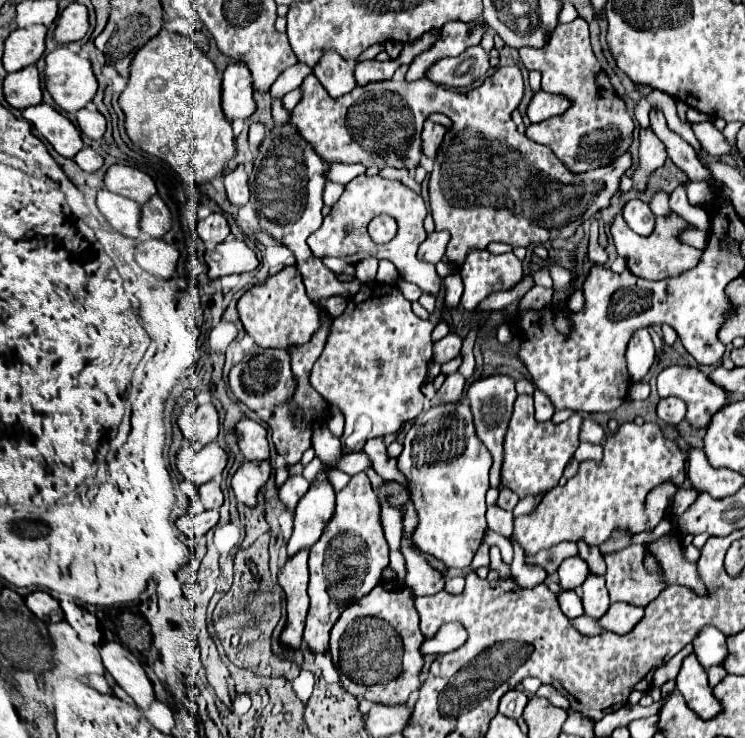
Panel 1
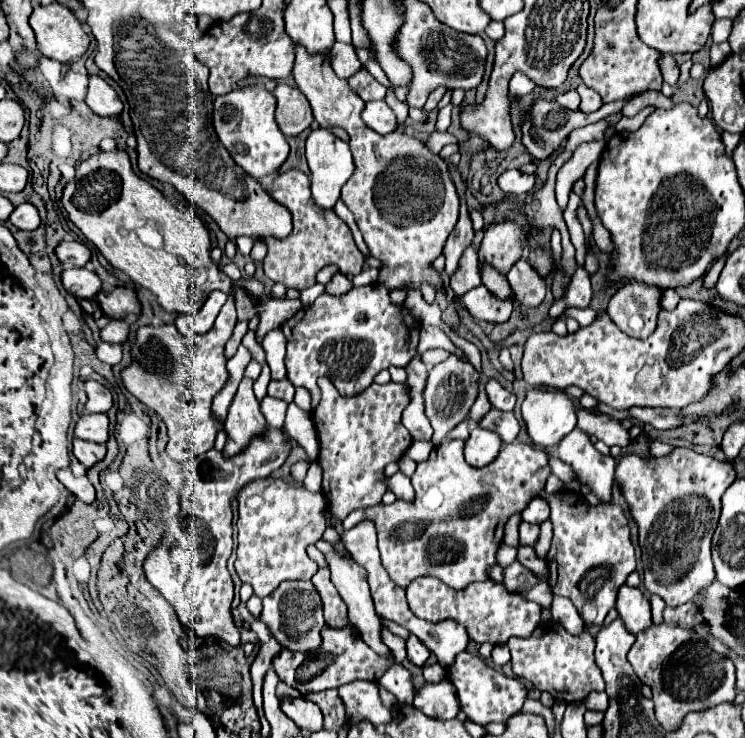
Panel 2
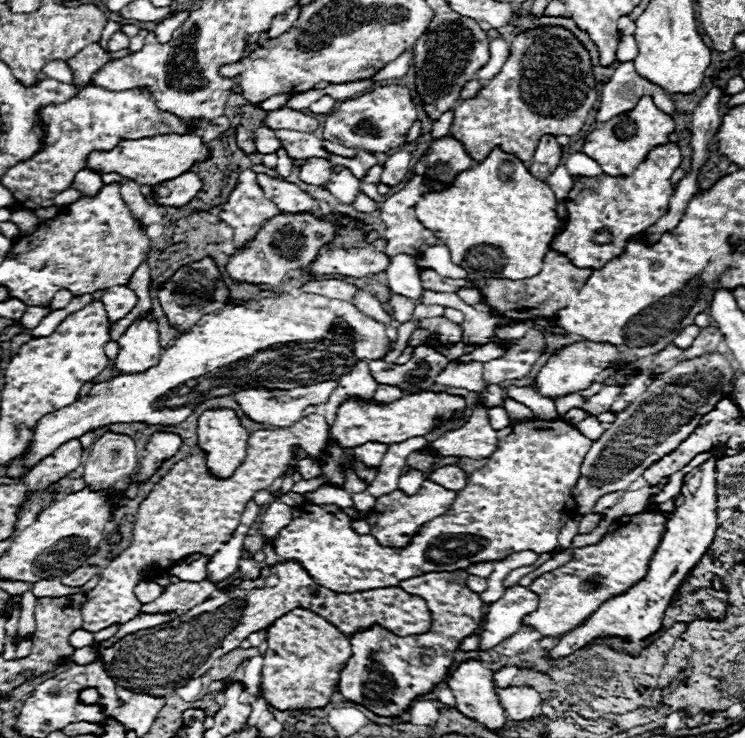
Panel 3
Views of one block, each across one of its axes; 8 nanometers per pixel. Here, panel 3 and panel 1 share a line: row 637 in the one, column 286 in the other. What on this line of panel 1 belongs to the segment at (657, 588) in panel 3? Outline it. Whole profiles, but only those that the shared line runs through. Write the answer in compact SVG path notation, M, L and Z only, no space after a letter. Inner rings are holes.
M302 550L288 558L286 566L278 574L278 584L286 594L286 626L280 632L280 644L292 650L300 648L304 620L308 612L308 552Z

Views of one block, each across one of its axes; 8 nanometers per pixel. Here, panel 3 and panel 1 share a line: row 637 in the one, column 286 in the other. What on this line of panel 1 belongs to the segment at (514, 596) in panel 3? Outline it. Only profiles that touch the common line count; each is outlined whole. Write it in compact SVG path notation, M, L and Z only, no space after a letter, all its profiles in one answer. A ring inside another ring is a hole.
M290 476L290 478L280 486L278 498L280 498L280 502L286 506L286 510L294 512L298 500L308 492L308 488L310 488L310 484L306 482L304 476Z

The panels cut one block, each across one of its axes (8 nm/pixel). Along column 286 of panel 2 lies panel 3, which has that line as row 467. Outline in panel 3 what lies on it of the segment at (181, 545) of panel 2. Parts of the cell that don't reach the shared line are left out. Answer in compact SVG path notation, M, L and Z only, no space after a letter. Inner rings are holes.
M442 466L442 468L436 468L432 474L430 474L430 480L448 488L448 490L462 490L466 486L466 474L458 468L458 466Z

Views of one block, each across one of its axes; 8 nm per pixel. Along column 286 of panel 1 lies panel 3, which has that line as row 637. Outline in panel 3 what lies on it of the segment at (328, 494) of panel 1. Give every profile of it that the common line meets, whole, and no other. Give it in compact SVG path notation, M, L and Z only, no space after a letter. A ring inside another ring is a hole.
M650 510L616 518L600 542L584 548L574 548L572 560L568 564L542 574L530 584L530 590L540 594L540 604L538 610L532 612L532 616L526 616L522 620L522 624L538 630L544 638L558 636L578 626L606 600L624 594L628 588L640 582L640 578L646 576L652 554L660 546L666 532L666 522L666 514Z

